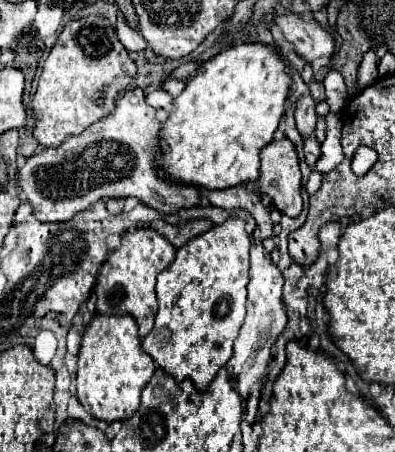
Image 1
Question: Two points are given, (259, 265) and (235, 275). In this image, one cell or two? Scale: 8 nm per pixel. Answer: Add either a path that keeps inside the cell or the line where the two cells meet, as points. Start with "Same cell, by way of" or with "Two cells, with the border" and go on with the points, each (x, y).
Two cells, with the border (231, 355), (233, 354), (234, 342), (238, 337), (246, 315), (245, 303), (248, 295), (247, 285), (249, 282), (252, 238)

